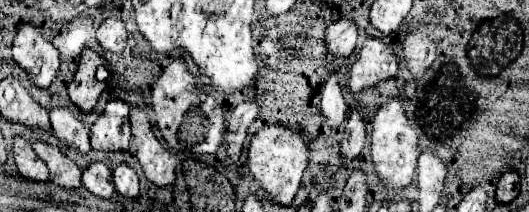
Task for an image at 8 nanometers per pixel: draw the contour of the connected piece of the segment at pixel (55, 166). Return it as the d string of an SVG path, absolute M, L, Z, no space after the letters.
M34 142L32 148L38 154L38 158L46 162L46 166L50 170L50 182L52 184L62 186L66 190L76 190L82 186L82 182L80 182L82 170L72 160L68 160L58 148L48 146L44 142Z

